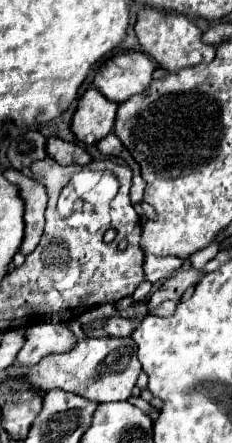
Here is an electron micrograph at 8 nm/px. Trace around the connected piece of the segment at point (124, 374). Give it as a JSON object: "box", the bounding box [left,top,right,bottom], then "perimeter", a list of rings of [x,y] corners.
{"box":[30,331,142,403],"perimeter":[[[78,331],[78,345],[68,353],[44,357],[36,367],[30,369],[30,383],[40,391],[58,387],[98,403],[122,401],[132,395],[136,379],[142,371],[136,349],[138,345],[132,337],[84,337],[82,331]]]}

